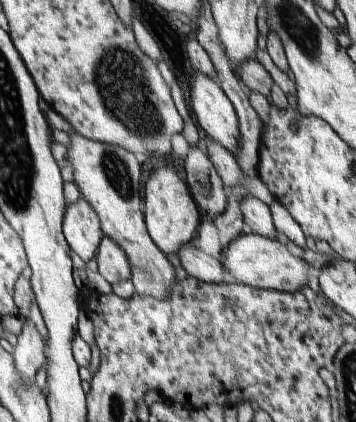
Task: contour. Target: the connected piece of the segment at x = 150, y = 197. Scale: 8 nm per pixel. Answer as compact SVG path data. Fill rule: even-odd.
M160 167L150 175L144 188L144 214L147 216L148 230L165 255L176 254L186 242L194 238L200 224L200 212L186 188L172 168Z

